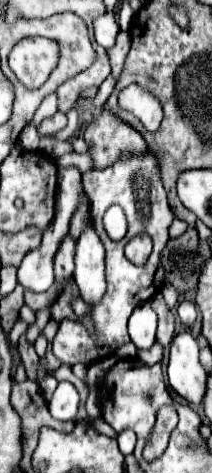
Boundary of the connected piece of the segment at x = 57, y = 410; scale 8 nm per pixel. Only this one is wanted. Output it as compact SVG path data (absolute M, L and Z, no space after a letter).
M60 382L48 408L50 408L50 414L58 420L76 420L76 414L78 414L78 406L80 406L80 394L78 390L74 388L74 384L70 382Z

